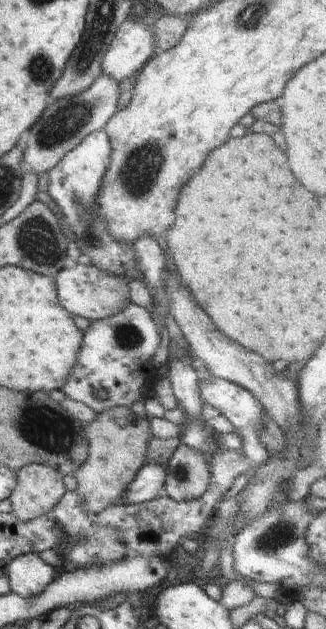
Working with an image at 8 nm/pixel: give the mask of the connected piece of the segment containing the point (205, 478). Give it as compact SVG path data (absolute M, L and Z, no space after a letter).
M181 444L165 466L162 492L176 502L191 501L202 496L211 481L209 463L199 450Z

